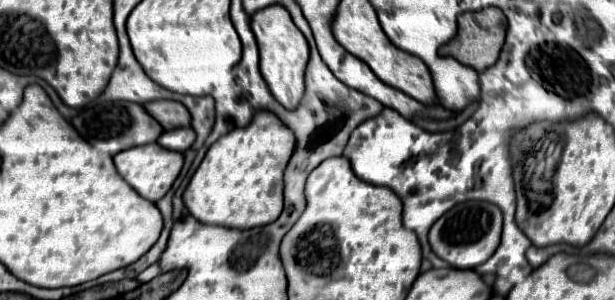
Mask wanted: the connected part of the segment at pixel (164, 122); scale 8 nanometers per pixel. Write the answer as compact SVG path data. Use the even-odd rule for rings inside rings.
M149 101L143 105L143 109L159 121L163 129L175 129L175 127L189 127L189 113L187 109L177 101Z

